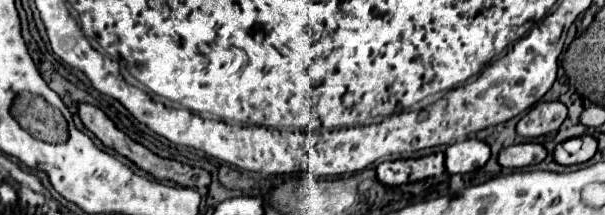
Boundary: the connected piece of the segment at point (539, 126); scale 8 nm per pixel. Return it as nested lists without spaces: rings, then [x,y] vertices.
[[[539,102],[517,122],[517,134],[525,138],[543,136],[555,132],[565,118],[567,106],[563,102]]]

